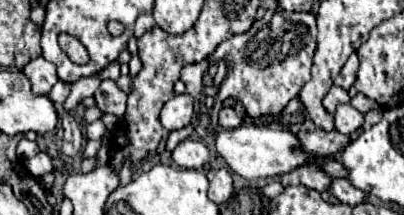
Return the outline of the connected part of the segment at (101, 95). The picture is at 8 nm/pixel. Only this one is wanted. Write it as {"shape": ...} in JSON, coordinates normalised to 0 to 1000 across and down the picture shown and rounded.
{"shape":[[[252,372],[248,409],[233,437],[233,465],[252,521],[287,530],[292,549],[312,530],[312,437],[287,400],[282,372]]]}

